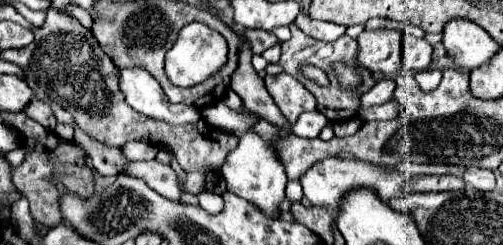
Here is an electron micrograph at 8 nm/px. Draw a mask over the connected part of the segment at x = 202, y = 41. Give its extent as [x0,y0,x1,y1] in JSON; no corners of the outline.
[165,23,228,87]

